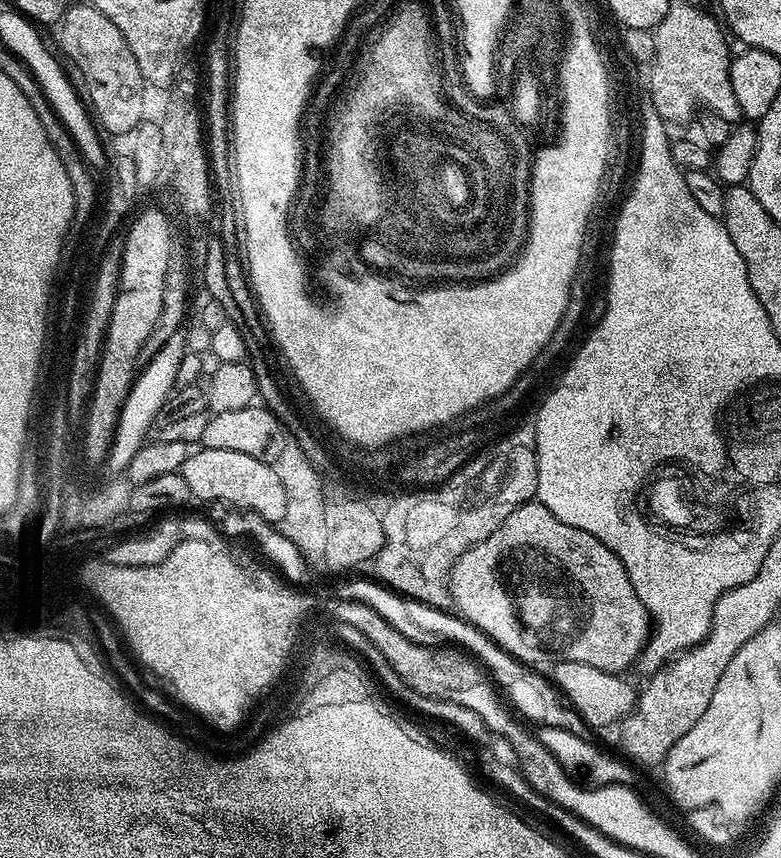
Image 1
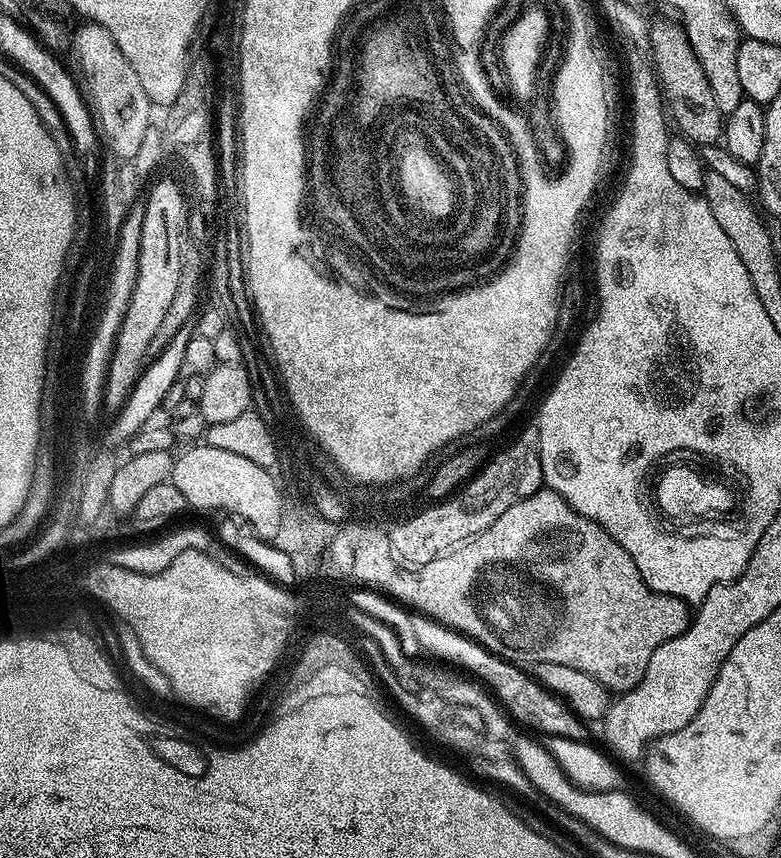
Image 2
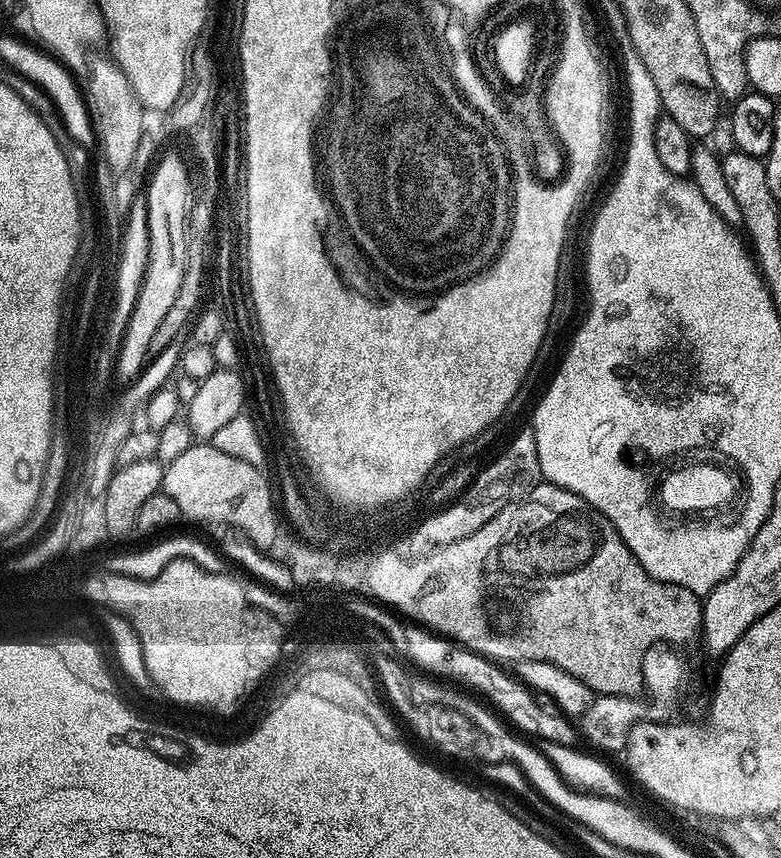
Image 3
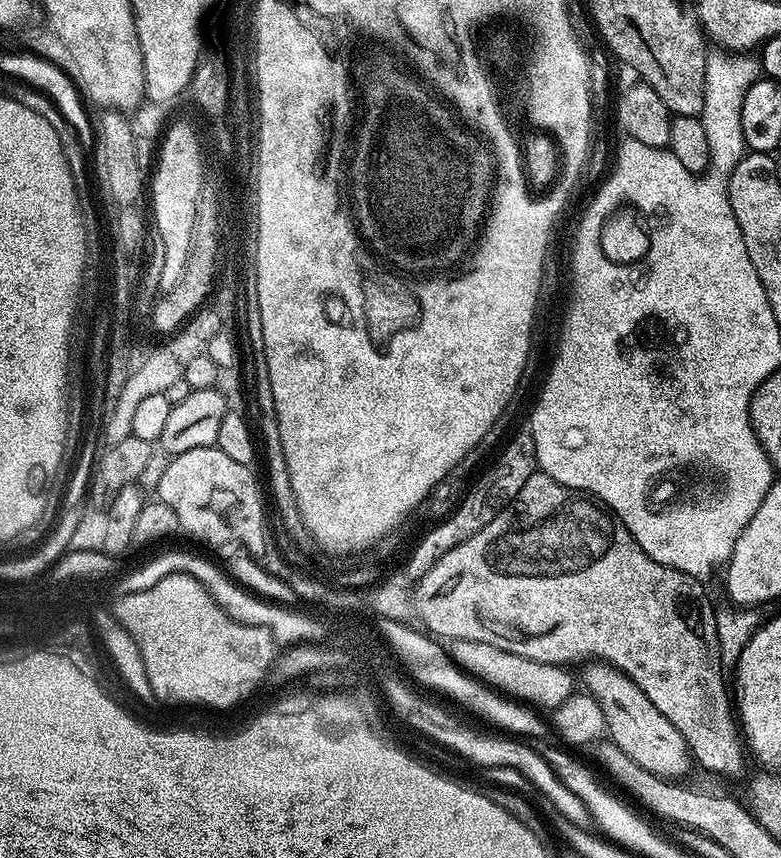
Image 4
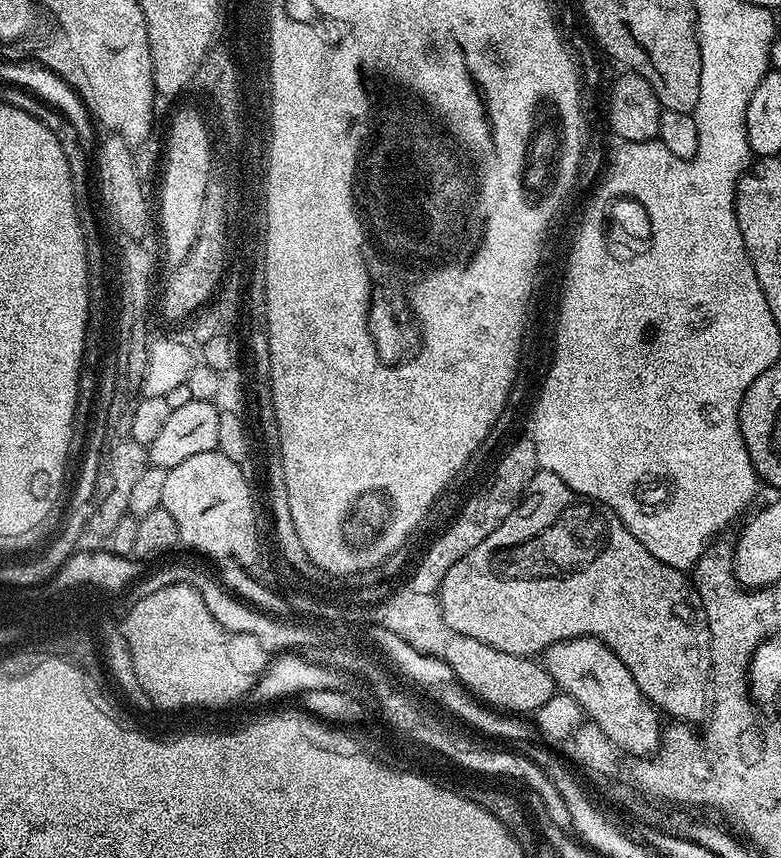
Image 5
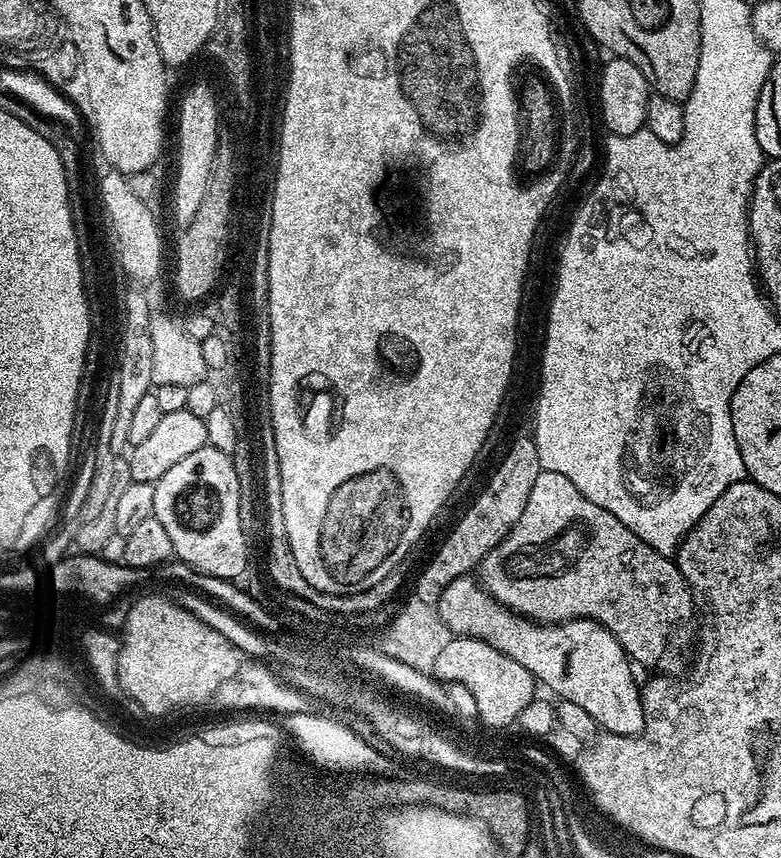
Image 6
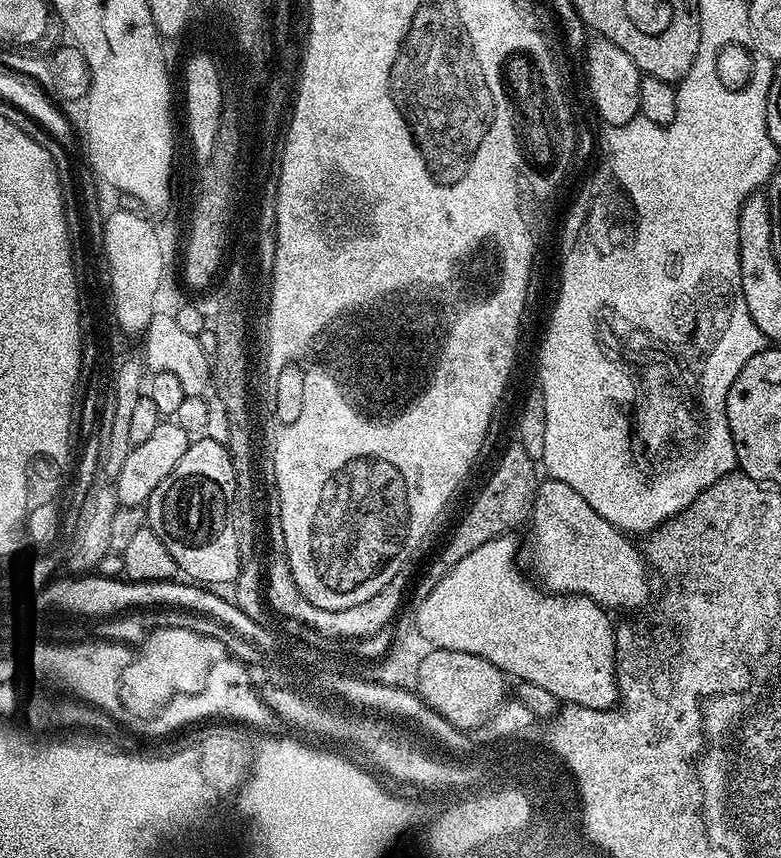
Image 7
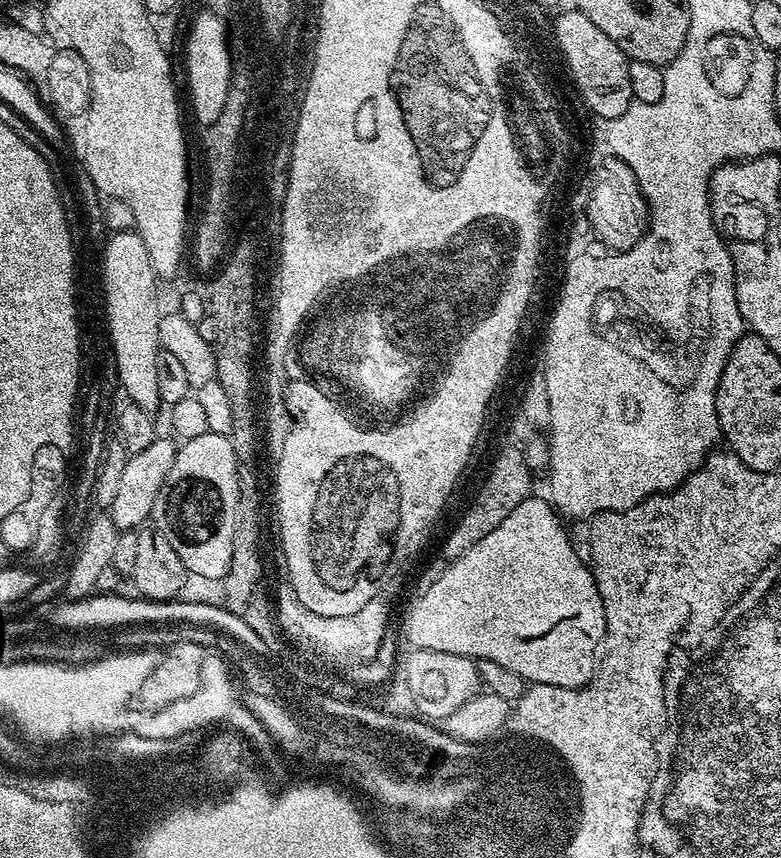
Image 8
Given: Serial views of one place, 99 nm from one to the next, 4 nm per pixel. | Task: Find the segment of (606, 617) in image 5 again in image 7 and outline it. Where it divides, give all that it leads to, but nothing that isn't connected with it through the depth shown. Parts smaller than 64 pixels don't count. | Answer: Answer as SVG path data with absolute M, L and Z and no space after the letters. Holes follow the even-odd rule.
M544 478L537 483L527 528L528 541L522 544L522 560L528 563L527 571L544 591L585 596L605 610L621 608L632 612L647 602L650 569L643 551L632 545L629 533L606 522L566 482Z

